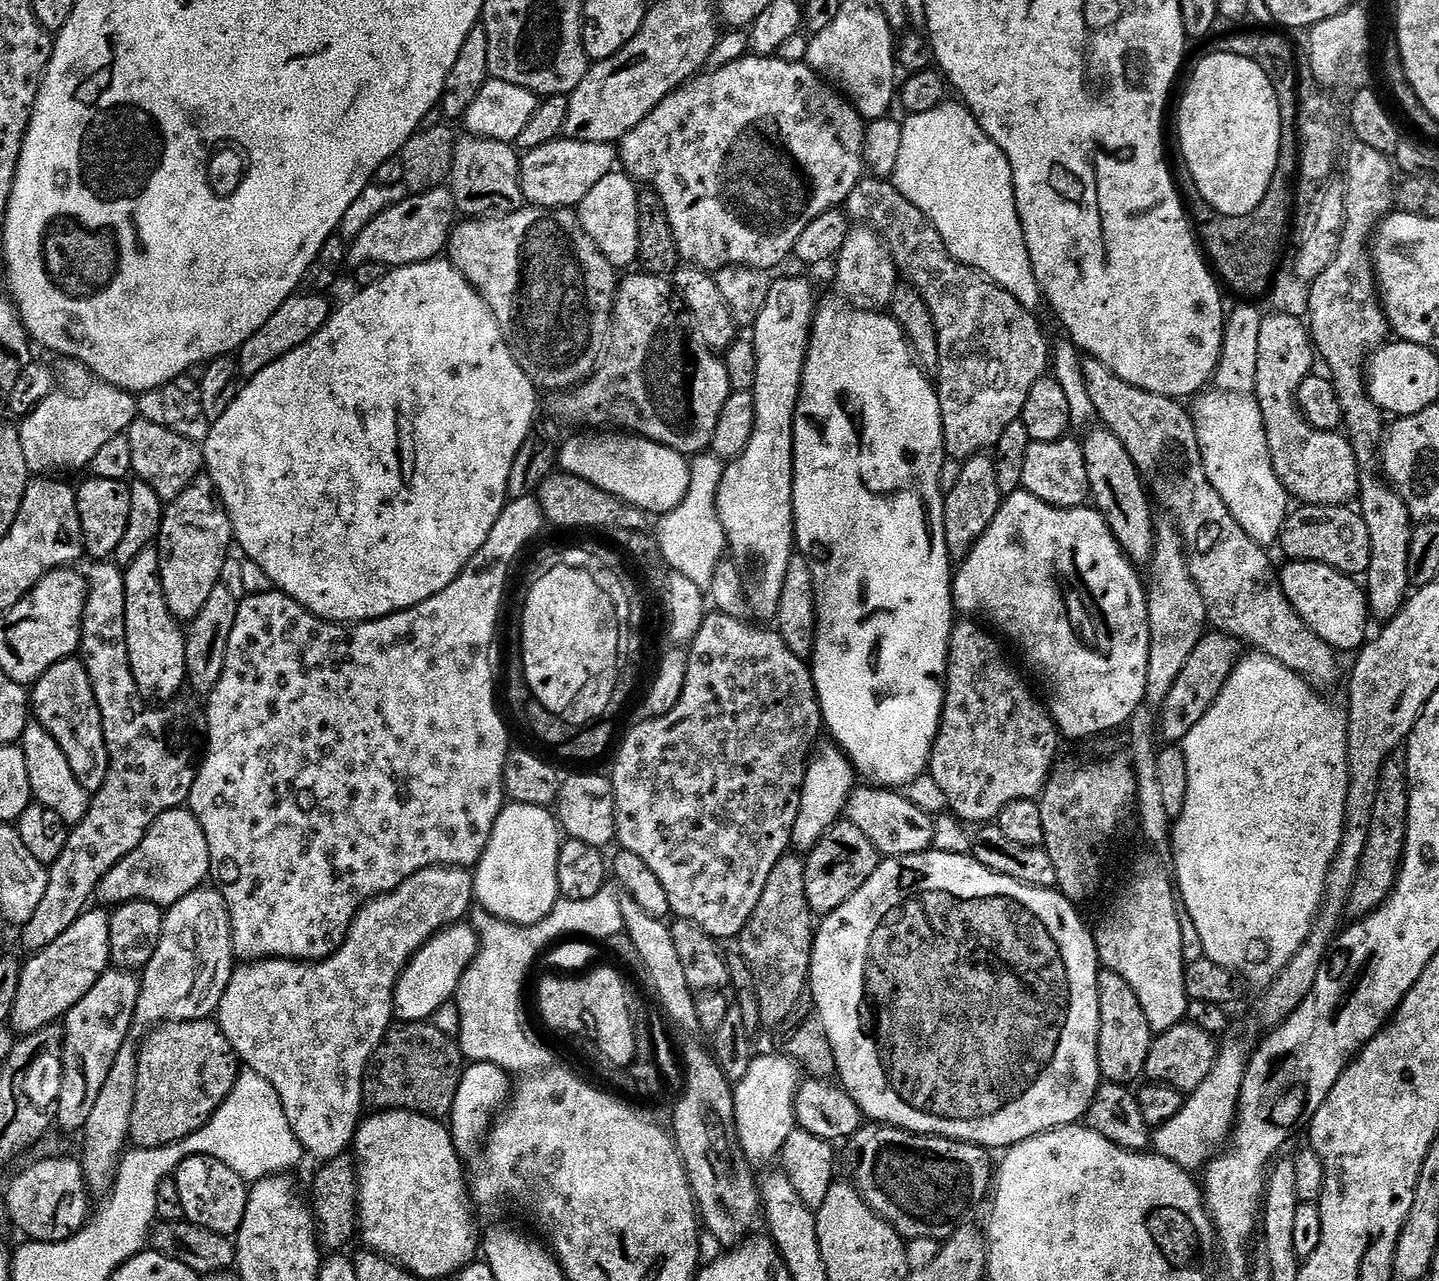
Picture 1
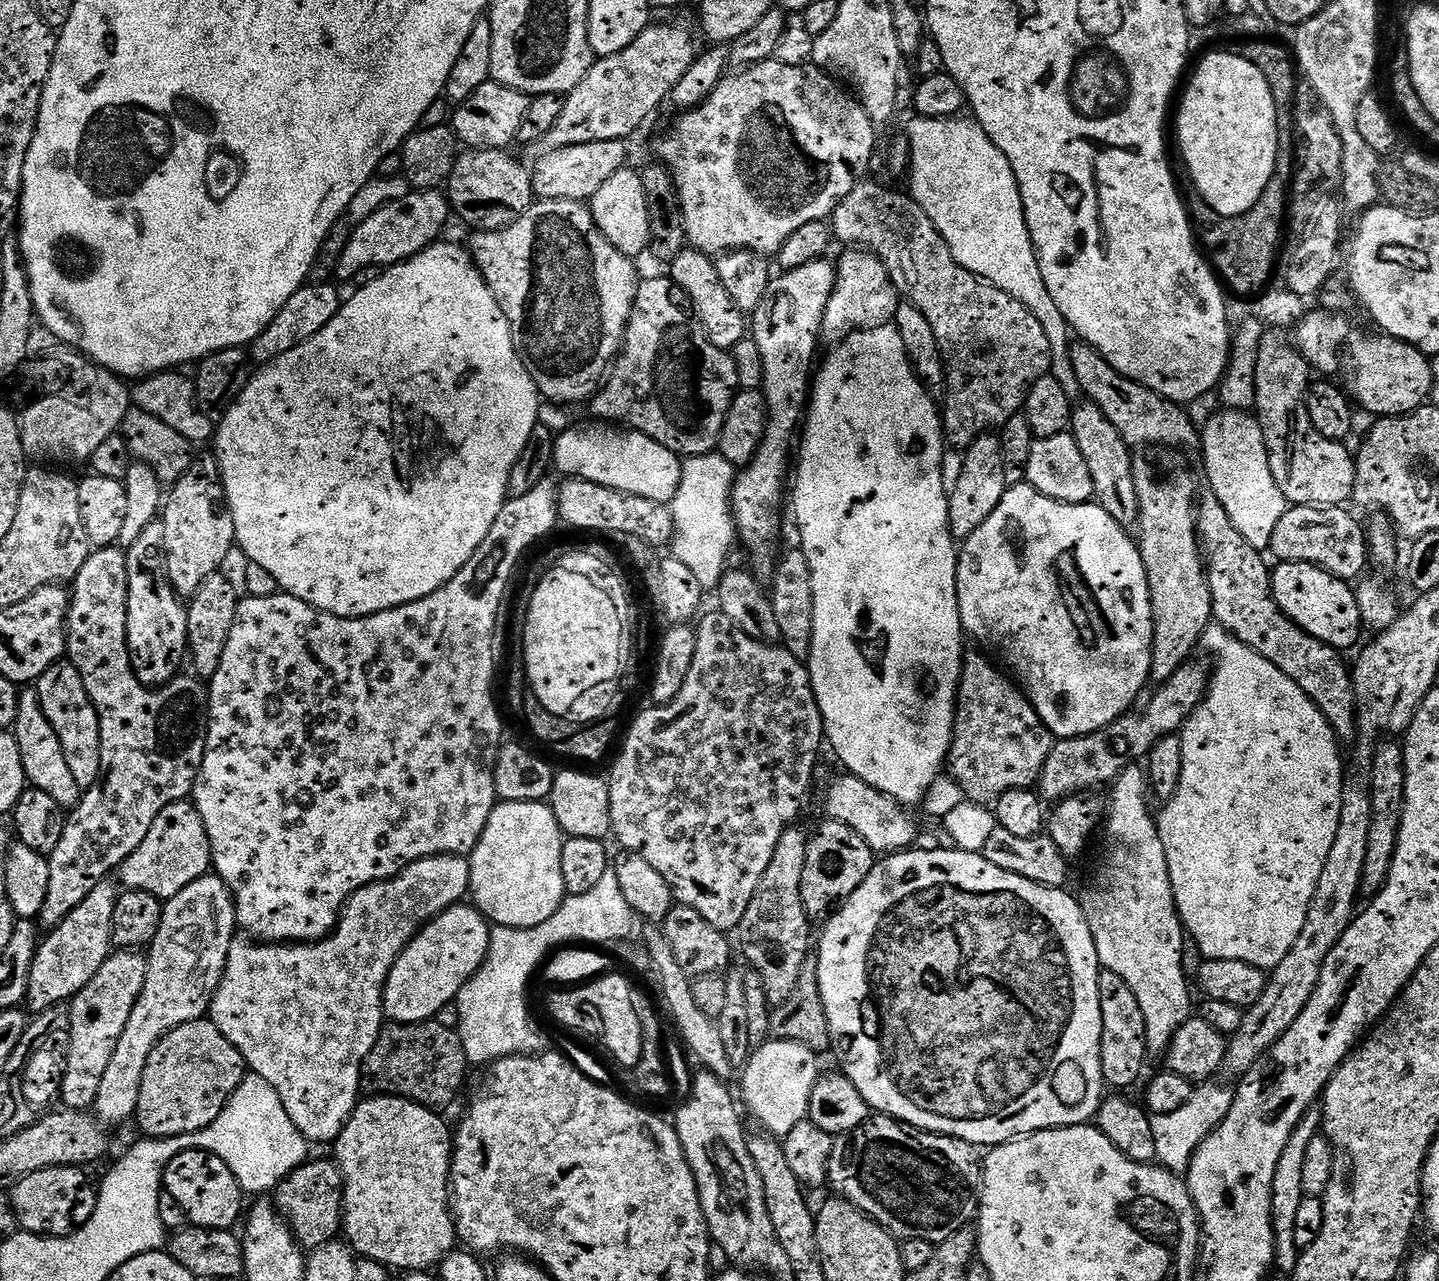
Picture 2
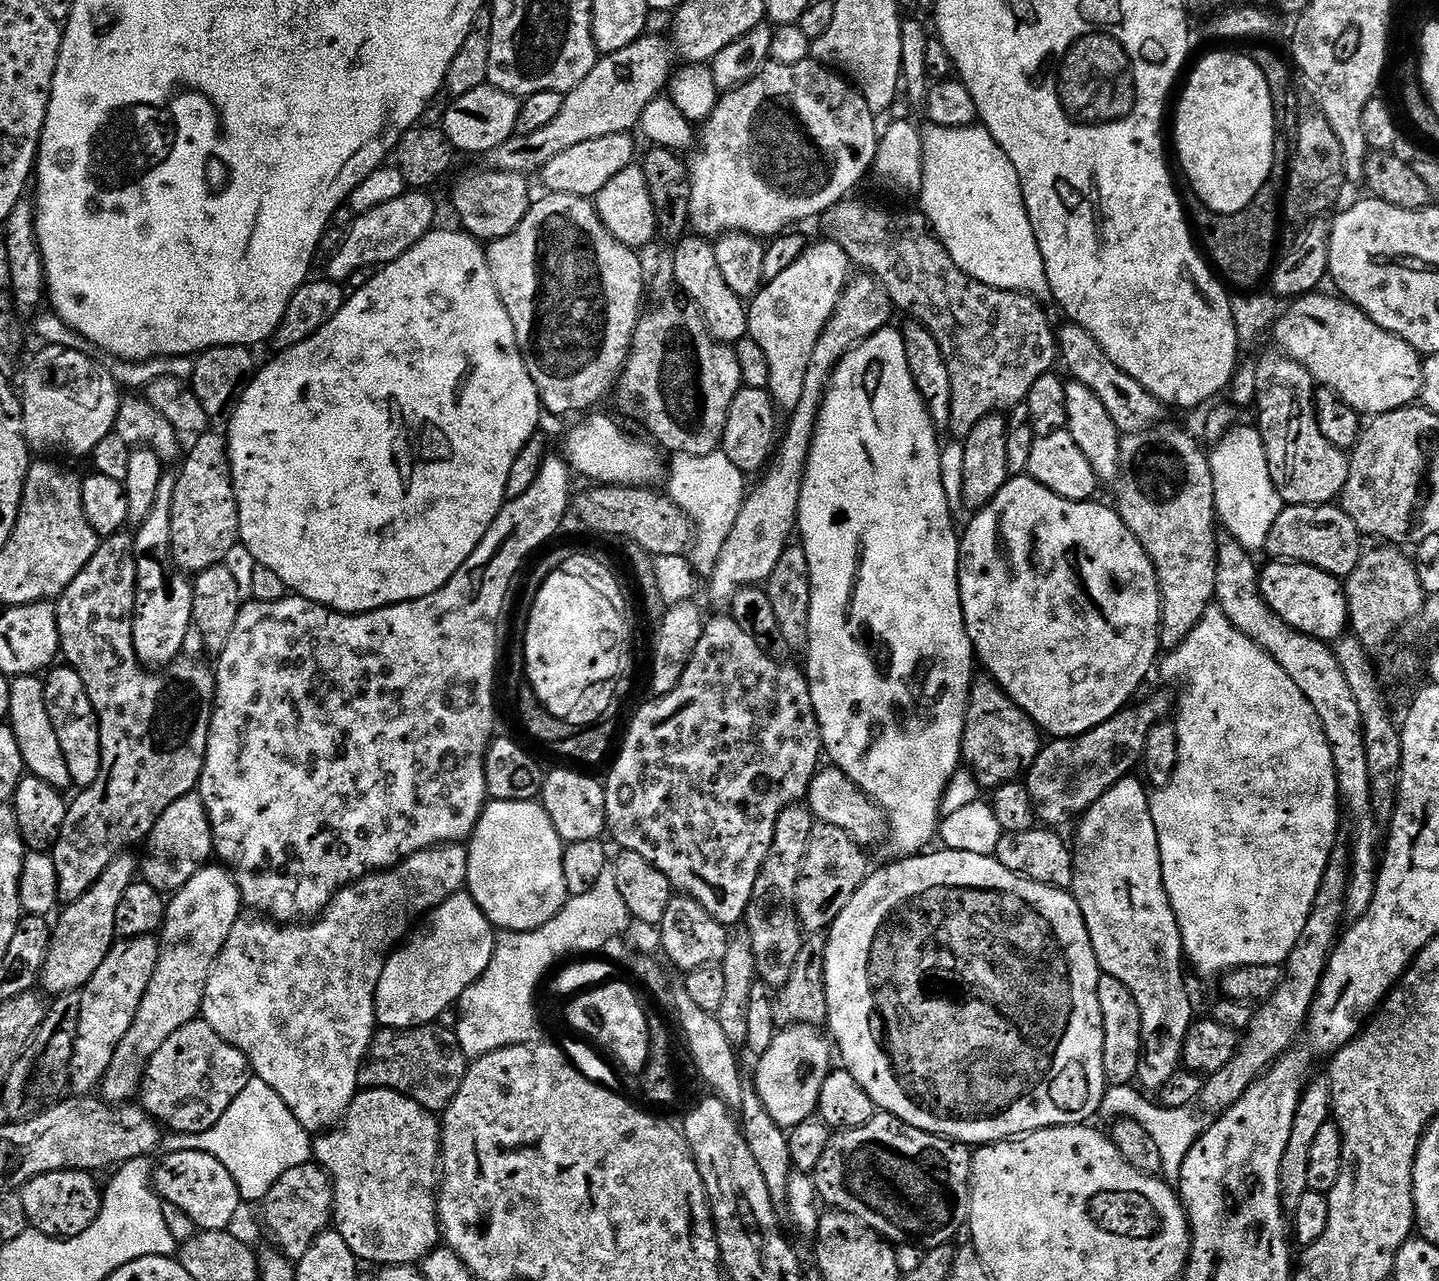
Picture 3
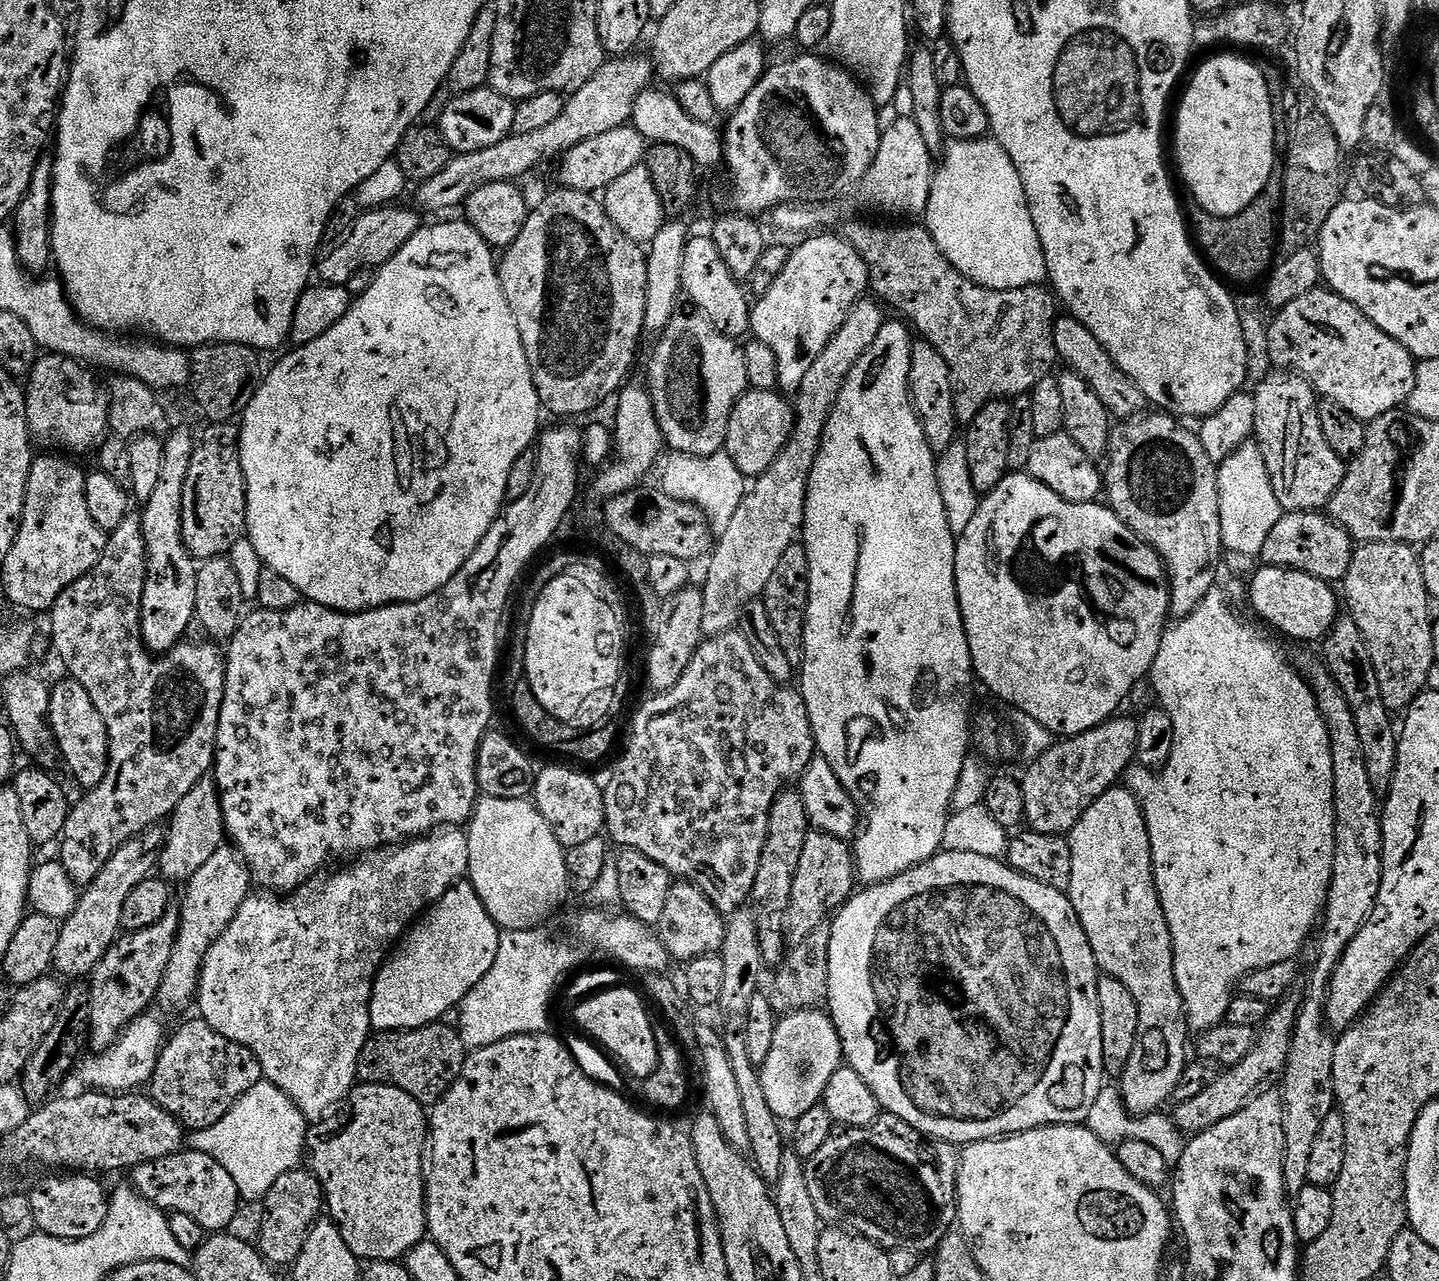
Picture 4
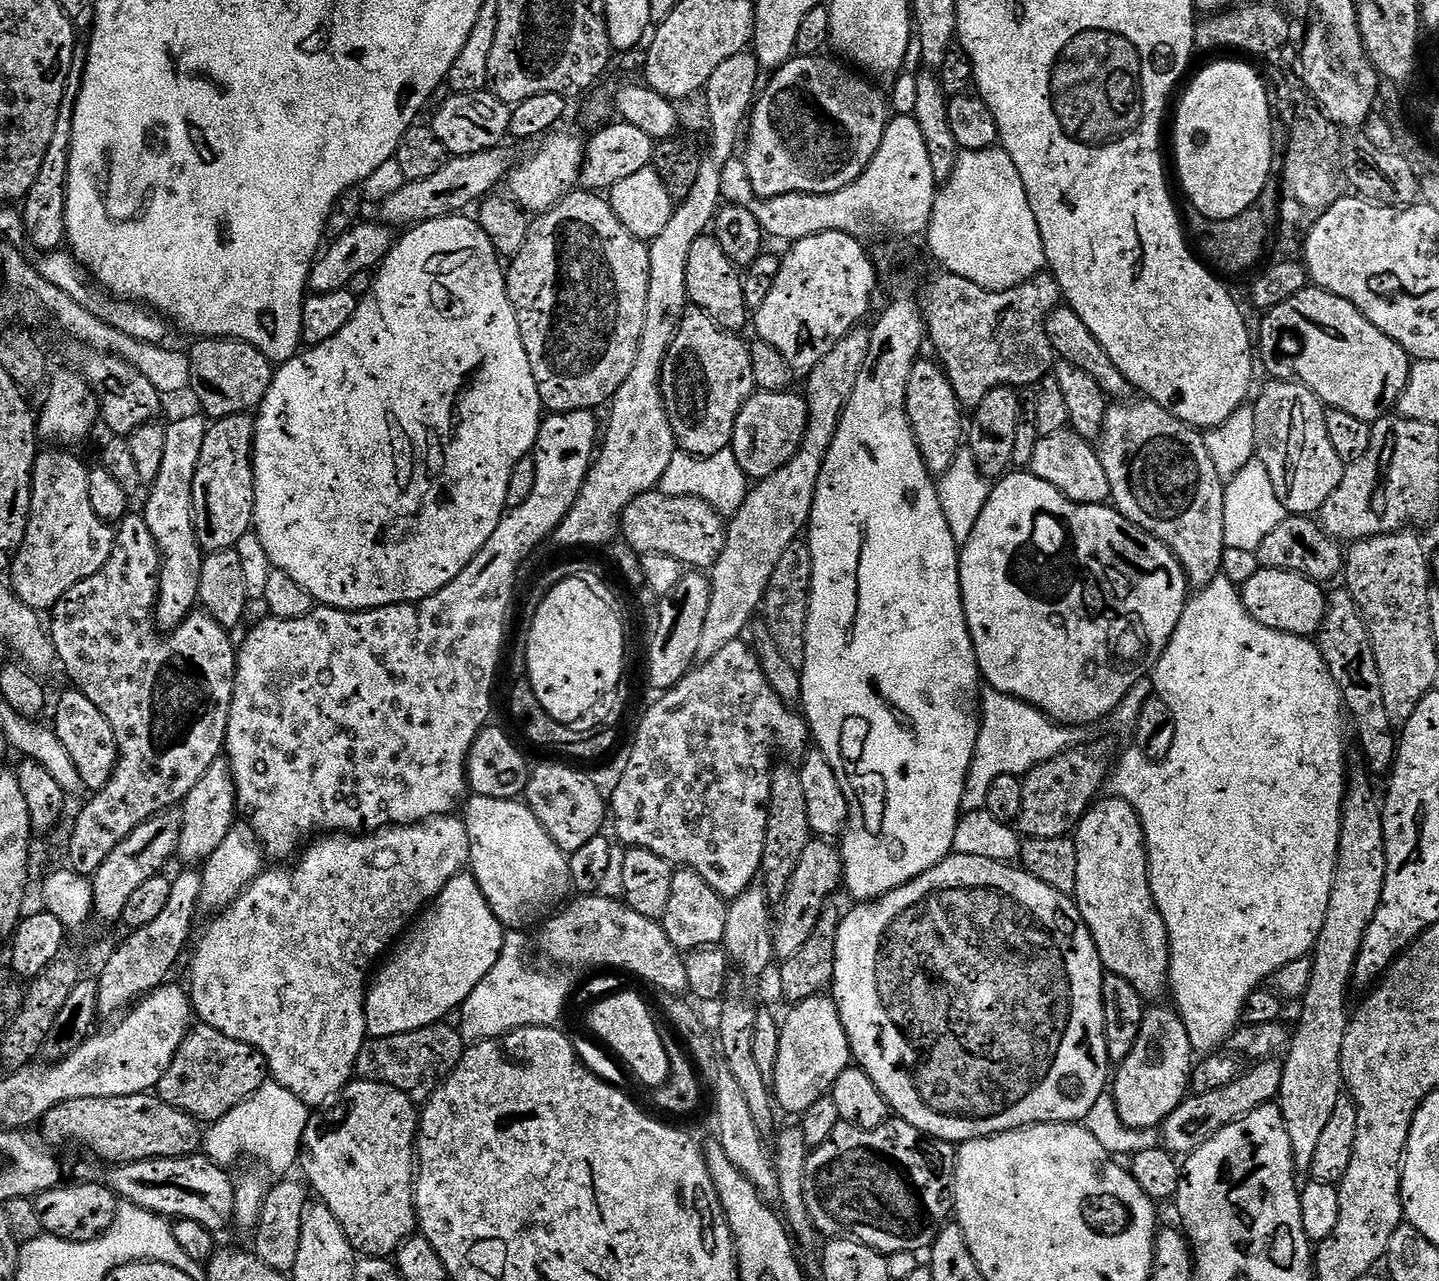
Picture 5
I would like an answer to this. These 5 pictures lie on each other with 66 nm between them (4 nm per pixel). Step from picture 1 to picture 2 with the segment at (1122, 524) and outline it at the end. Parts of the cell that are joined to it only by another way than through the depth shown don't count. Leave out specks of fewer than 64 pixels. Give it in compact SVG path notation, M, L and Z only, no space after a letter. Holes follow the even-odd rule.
M1091 402L1077 403L1072 409L1072 423L1070 434L1078 442L1078 450L1082 450L1082 458L1086 458L1086 466L1090 466L1090 478L1101 485L1112 484L1109 490L1109 500L1106 501L1107 510L1113 518L1128 526L1137 519L1138 496L1134 490L1132 477L1133 449L1118 434L1114 422L1102 414L1097 404Z

